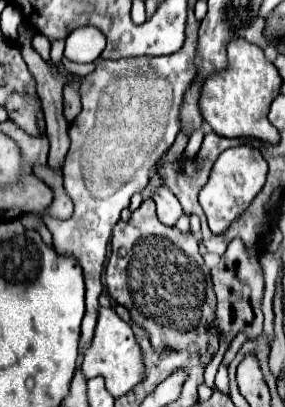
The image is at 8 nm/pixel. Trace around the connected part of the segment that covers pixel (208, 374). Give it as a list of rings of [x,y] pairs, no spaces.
[[[220,336],[219,350],[211,362],[204,369],[204,383],[210,388],[214,387],[214,381],[218,367],[222,362],[227,349],[228,345],[225,343],[224,338]]]

